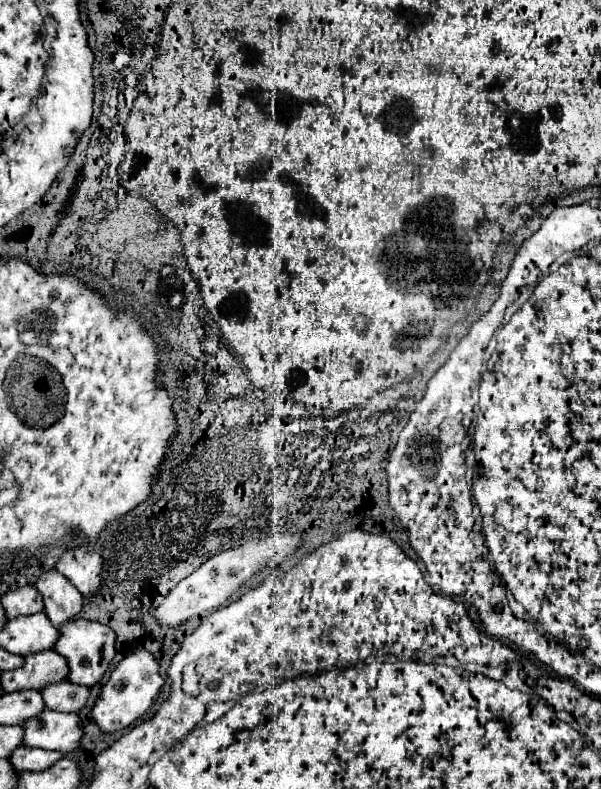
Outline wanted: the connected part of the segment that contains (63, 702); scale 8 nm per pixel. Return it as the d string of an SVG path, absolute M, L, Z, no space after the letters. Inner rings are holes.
M62 680L62 682L44 686L40 692L42 692L46 708L58 710L58 712L78 712L86 704L90 688Z

